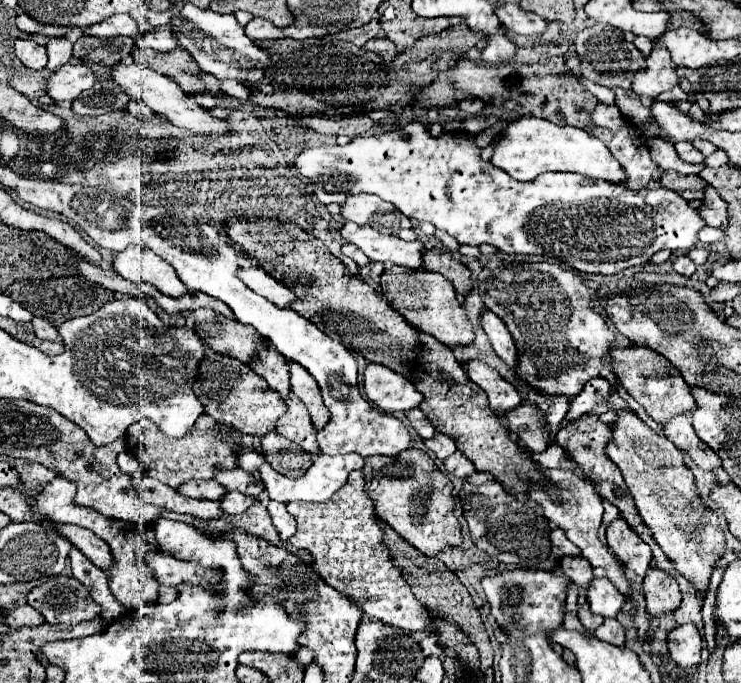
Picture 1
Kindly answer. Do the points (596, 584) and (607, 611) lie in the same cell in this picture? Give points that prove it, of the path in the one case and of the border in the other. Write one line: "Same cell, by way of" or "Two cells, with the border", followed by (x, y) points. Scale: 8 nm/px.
Same cell, by way of (600, 591)

